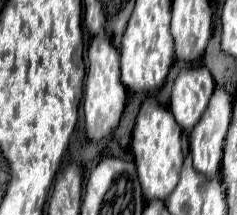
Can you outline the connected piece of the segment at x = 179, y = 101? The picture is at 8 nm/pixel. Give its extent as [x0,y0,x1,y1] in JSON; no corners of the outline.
[171,66,215,130]

